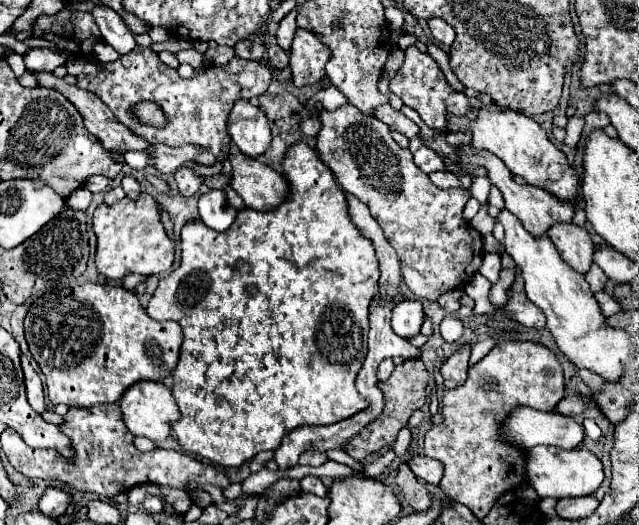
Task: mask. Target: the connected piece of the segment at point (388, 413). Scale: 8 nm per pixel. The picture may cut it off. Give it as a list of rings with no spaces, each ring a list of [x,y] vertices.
[[[419,358],[405,360],[403,364],[395,366],[395,370],[393,370],[393,374],[387,382],[379,382],[377,386],[379,386],[379,390],[383,392],[383,398],[385,398],[383,412],[371,424],[367,424],[367,428],[363,428],[363,432],[359,436],[355,436],[355,440],[349,440],[347,448],[343,448],[351,458],[355,458],[359,462],[367,454],[377,452],[377,450],[393,444],[395,438],[397,438],[397,432],[407,424],[409,416],[427,402],[427,370],[425,370],[425,366]]]

